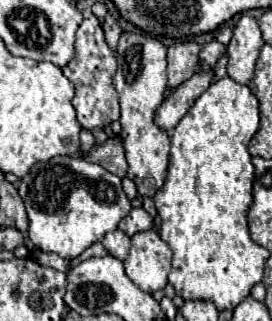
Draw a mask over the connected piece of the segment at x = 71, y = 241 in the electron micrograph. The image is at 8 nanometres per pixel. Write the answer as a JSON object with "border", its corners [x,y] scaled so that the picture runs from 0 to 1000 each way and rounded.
{"border":[[[199,486],[176,505],[132,505],[81,555],[66,598],[110,679],[103,741],[118,760],[243,810],[294,798],[346,754],[375,754],[485,648],[434,548],[279,486]]]}

